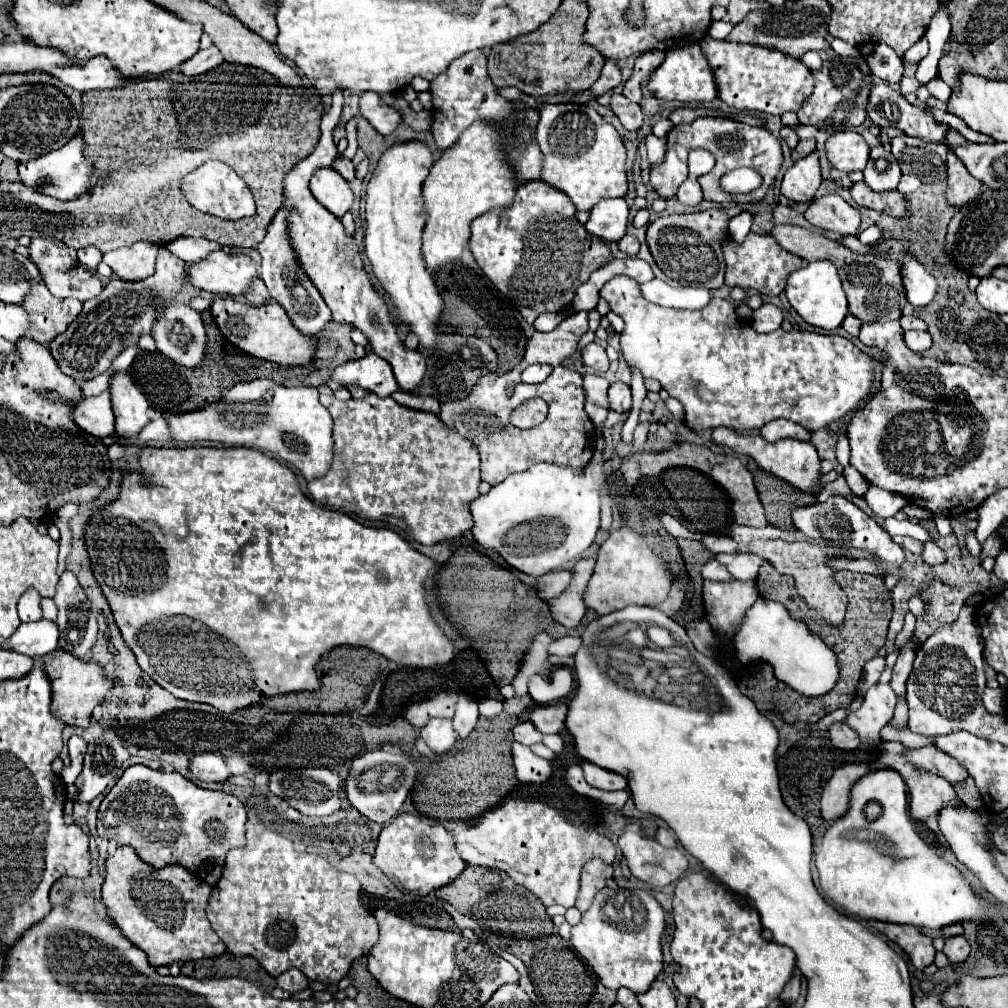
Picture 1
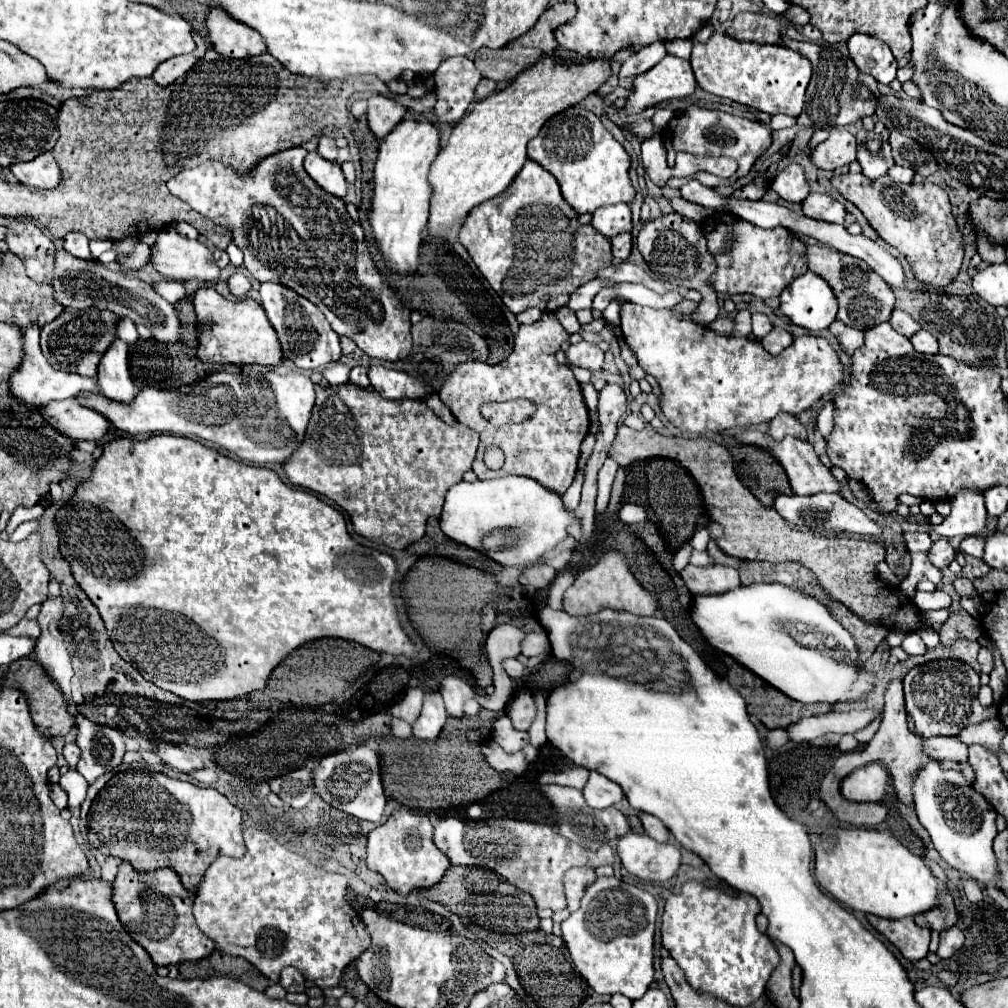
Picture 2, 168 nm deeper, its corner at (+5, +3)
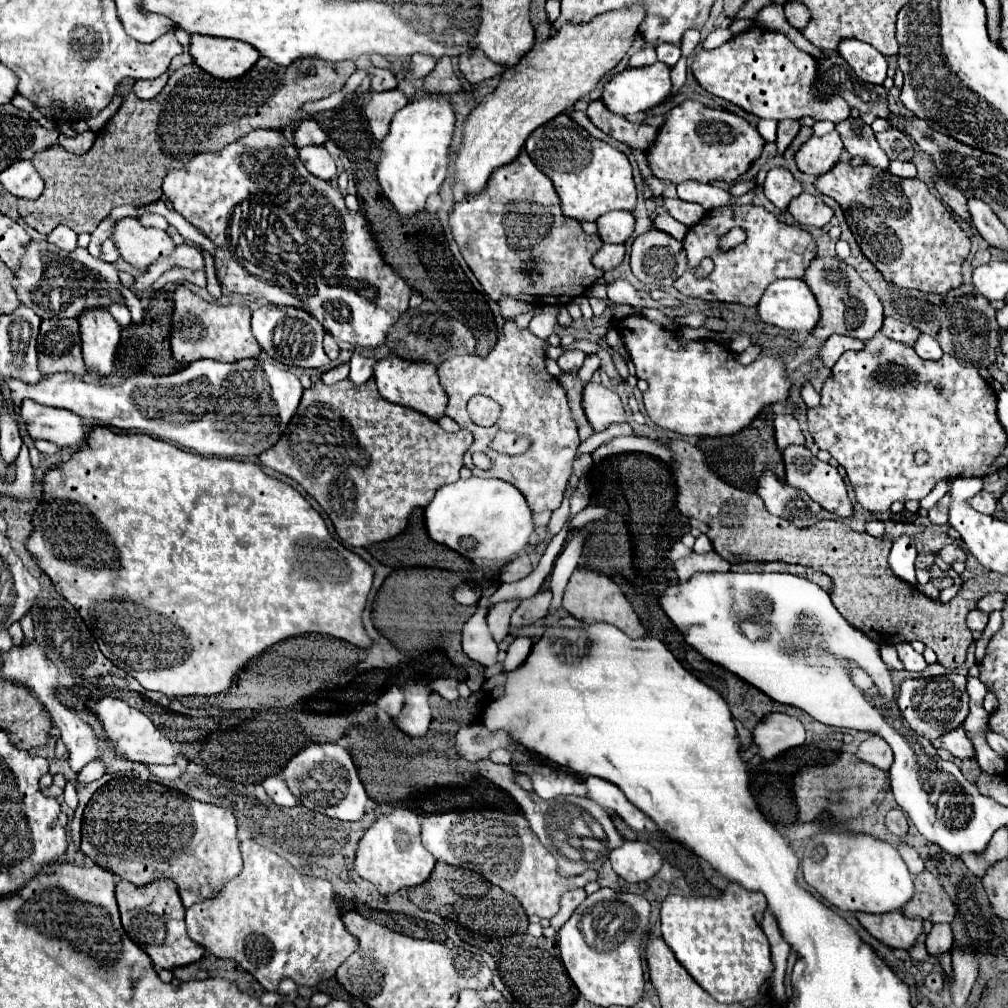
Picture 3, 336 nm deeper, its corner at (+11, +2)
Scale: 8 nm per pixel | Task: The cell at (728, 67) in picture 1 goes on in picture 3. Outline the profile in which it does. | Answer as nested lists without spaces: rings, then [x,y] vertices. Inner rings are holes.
[[[752,26],[748,32],[734,36],[732,40],[728,40],[726,44],[722,44],[716,50],[698,50],[694,56],[694,62],[692,62],[692,74],[696,76],[700,86],[704,90],[708,90],[710,94],[720,96],[758,118],[800,120],[800,118],[810,116],[814,120],[830,120],[830,122],[838,124],[850,116],[850,106],[848,106],[848,102],[844,102],[844,98],[836,98],[836,96],[832,96],[828,100],[816,98],[816,94],[812,90],[812,86],[816,82],[816,58],[798,50],[794,46],[794,42],[784,32],[778,32],[778,30]]]

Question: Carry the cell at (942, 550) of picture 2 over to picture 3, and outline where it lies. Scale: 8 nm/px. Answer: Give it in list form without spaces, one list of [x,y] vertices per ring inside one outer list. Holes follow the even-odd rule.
[[[948,544],[946,548],[940,550],[940,556],[942,556],[942,560],[948,562],[948,564],[952,564],[952,562],[956,562],[956,560],[960,560],[960,562],[966,560],[966,552],[964,552],[958,544]]]

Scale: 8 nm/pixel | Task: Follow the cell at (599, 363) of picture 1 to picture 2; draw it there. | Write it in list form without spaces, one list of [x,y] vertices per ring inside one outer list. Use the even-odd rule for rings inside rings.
[[[588,341],[570,345],[570,349],[566,351],[566,357],[570,365],[584,367],[590,371],[600,371],[604,365],[604,351],[596,343],[588,343]]]

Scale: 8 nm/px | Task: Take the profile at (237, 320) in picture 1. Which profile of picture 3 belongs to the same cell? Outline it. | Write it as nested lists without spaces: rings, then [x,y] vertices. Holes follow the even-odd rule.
[[[176,286],[172,292],[174,312],[170,320],[170,350],[176,362],[190,364],[194,360],[210,358],[218,362],[238,362],[244,358],[256,358],[260,346],[250,330],[250,308],[244,304],[218,306],[192,294],[186,286]]]

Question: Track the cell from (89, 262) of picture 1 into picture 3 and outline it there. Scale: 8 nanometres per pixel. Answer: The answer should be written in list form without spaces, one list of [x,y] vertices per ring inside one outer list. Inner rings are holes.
[[[56,226],[46,240],[52,242],[52,244],[56,244],[60,250],[72,252],[72,250],[76,248],[76,238],[78,238],[78,236],[76,236],[68,226]]]

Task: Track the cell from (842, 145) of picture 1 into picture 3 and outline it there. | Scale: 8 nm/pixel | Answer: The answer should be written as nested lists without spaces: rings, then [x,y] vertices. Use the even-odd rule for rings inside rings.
[[[832,130],[826,136],[812,136],[806,144],[800,146],[794,160],[800,172],[820,176],[838,162],[842,150],[844,146],[842,146],[840,134]]]

